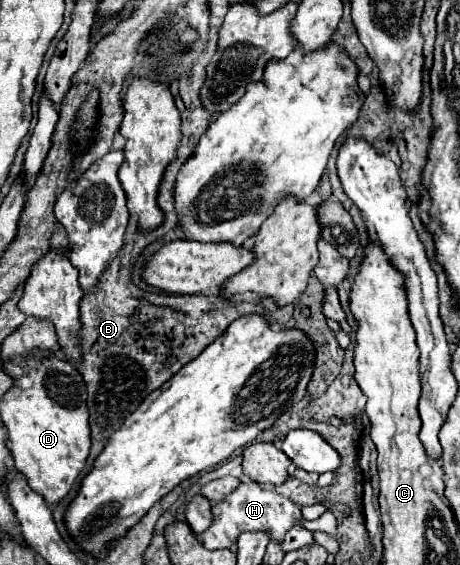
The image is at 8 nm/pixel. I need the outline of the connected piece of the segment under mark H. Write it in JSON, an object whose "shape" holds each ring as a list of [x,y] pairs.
{"shape":[[[241,483],[235,491],[231,491],[231,495],[227,495],[227,499],[221,499],[219,503],[213,505],[213,523],[207,531],[203,531],[201,535],[197,535],[197,539],[207,547],[207,549],[229,549],[233,543],[237,543],[239,533],[245,531],[265,531],[271,535],[273,541],[283,541],[285,533],[289,531],[289,527],[293,527],[295,523],[301,523],[301,527],[307,527],[309,531],[317,531],[315,521],[307,521],[301,517],[301,507],[297,507],[295,503],[289,503],[287,497],[275,493],[273,489],[261,489],[257,483]]]}

